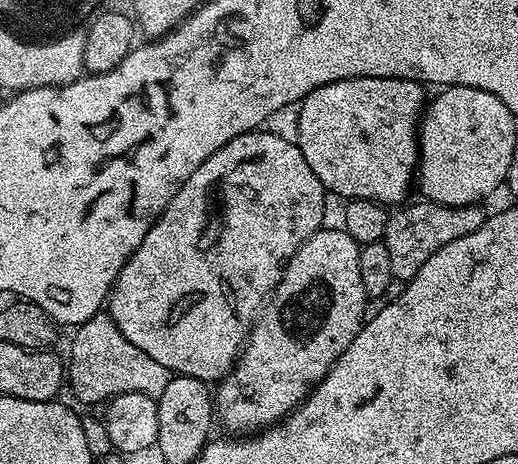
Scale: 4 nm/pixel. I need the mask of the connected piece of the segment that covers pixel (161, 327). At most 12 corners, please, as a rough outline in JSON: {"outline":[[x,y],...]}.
{"outline":[[234,137],[178,189],[107,314],[223,379],[326,192],[299,146]]}

